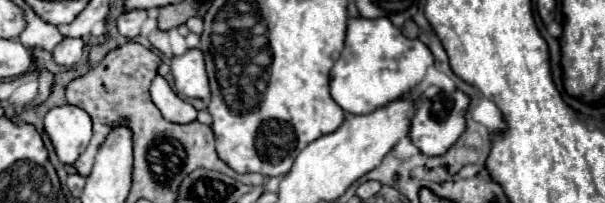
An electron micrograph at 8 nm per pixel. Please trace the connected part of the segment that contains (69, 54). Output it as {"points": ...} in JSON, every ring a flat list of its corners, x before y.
{"points":[[64,38,52,52,52,58,56,64,72,68,76,66,84,56,84,40,82,38]]}

